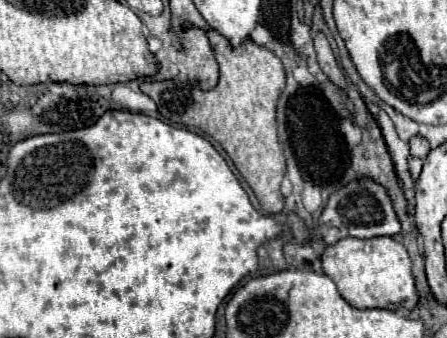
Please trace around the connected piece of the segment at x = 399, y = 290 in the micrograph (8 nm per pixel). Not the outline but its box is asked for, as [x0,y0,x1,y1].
[322,237,420,309]

